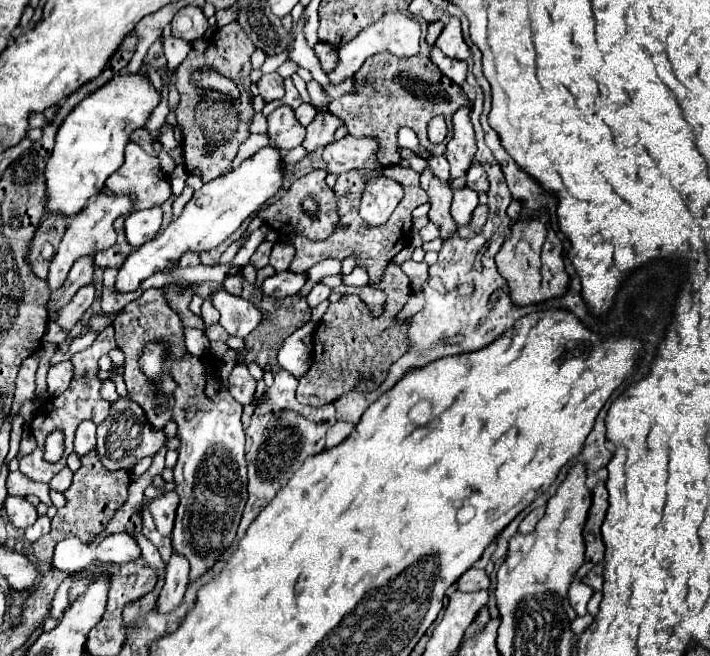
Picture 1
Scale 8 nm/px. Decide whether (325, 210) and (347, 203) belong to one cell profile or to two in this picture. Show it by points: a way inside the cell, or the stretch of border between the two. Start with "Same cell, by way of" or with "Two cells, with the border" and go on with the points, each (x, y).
Two cells, with the border (287, 238), (290, 229), (298, 230), (299, 234), (304, 234), (307, 238), (313, 240), (327, 239), (335, 231), (339, 223), (339, 215), (333, 189)

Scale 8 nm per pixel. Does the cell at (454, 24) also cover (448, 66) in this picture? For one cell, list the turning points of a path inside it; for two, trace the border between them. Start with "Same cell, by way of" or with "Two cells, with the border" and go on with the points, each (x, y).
Two cells, with the border (436, 44), (439, 47), (439, 50), (442, 50), (442, 53), (444, 55), (449, 55), (451, 58), (454, 59), (466, 60)

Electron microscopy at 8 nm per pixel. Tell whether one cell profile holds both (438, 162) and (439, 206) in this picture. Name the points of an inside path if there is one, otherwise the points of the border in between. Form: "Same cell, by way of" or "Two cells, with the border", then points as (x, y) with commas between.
Two cells, with the border (428, 166), (430, 166), (432, 173), (434, 173), (436, 177), (439, 177), (442, 181), (447, 181), (449, 183)

